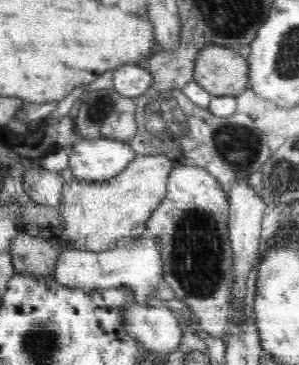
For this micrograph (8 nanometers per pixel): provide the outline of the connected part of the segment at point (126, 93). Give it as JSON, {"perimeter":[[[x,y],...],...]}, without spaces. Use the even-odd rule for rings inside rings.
{"perimeter":[[[136,64],[122,65],[113,71],[113,88],[123,97],[136,98],[153,85],[153,76]]]}

